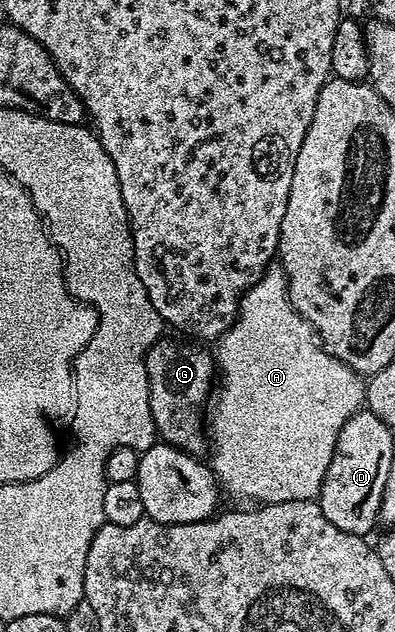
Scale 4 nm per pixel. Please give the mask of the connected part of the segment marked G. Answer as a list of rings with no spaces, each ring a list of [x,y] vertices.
[[[162,338],[148,350],[146,361],[149,410],[153,414],[158,439],[164,444],[182,448],[184,452],[202,453],[203,436],[205,440],[205,412],[202,408],[208,407],[217,380],[214,355],[210,351],[202,352],[199,348]]]

